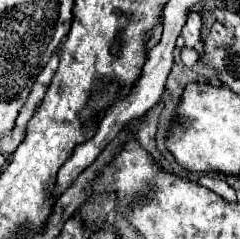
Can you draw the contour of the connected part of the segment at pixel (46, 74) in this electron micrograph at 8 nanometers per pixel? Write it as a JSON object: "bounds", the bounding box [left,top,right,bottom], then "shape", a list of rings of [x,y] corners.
{"bounds":[38,54,58,86],"shape":[[[54,54],[52,58],[50,58],[50,64],[40,72],[40,76],[38,76],[38,82],[42,84],[42,86],[48,86],[50,82],[52,82],[52,76],[56,74],[56,68],[58,68],[58,56]]]}

